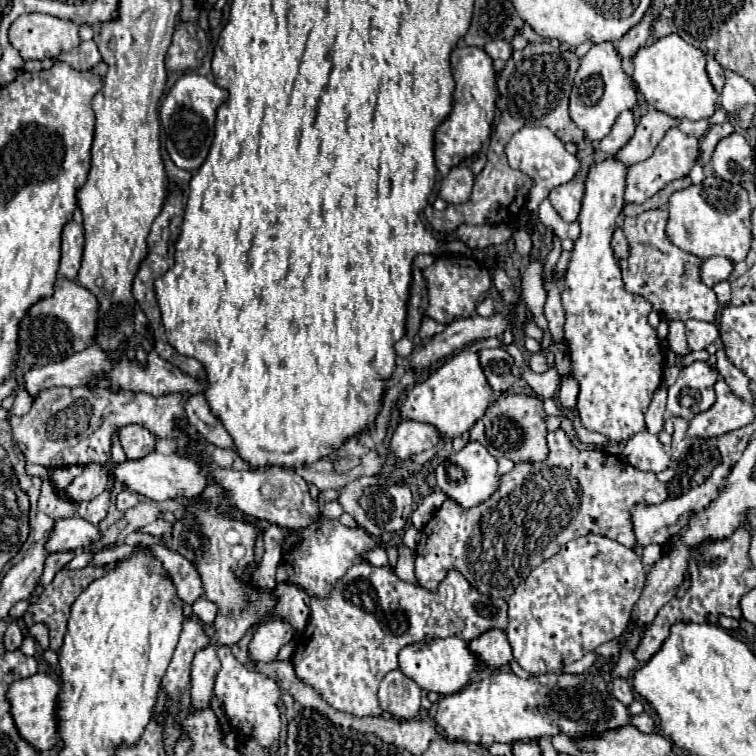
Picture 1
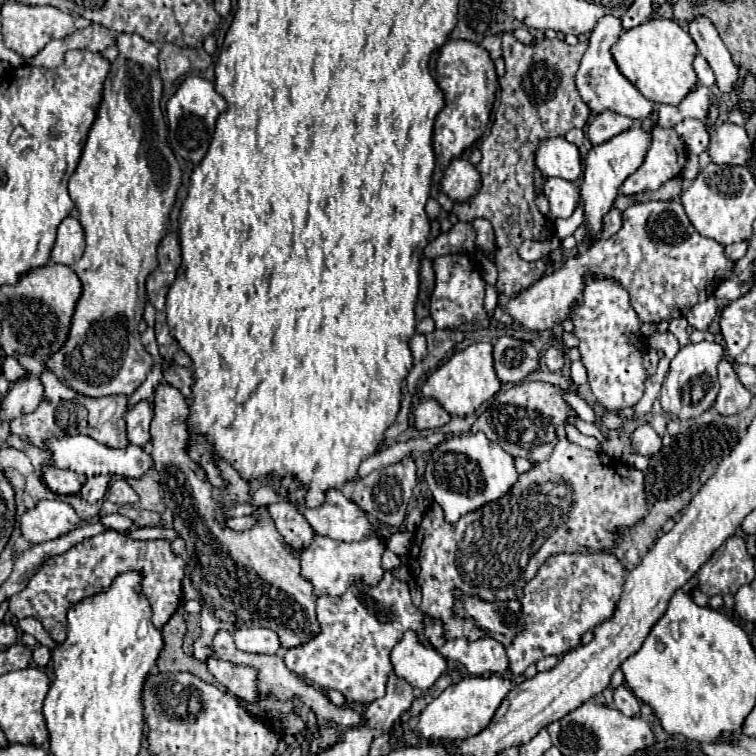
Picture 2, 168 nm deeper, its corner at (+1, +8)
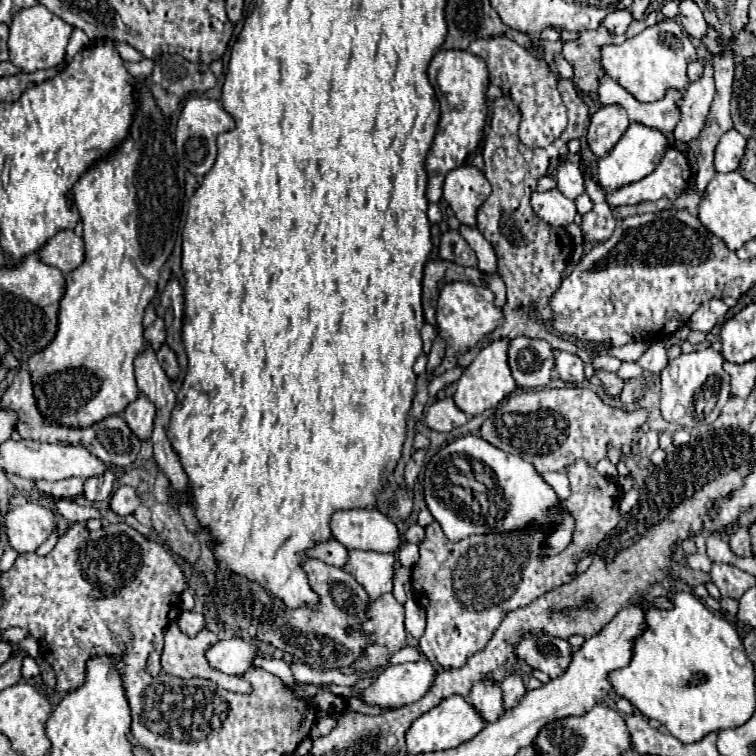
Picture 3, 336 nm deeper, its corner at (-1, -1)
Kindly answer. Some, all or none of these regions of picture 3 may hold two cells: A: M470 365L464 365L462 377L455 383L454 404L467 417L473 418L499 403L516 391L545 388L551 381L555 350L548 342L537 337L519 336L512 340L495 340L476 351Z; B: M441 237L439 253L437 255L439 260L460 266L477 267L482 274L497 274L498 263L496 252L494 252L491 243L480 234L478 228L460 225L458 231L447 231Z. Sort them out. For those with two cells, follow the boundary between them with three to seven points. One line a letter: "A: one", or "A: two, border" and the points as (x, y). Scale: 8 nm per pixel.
A: two, border (509, 340), (506, 352), (507, 365), (518, 390)
B: two, border (459, 230), (459, 234), (475, 253), (477, 266)

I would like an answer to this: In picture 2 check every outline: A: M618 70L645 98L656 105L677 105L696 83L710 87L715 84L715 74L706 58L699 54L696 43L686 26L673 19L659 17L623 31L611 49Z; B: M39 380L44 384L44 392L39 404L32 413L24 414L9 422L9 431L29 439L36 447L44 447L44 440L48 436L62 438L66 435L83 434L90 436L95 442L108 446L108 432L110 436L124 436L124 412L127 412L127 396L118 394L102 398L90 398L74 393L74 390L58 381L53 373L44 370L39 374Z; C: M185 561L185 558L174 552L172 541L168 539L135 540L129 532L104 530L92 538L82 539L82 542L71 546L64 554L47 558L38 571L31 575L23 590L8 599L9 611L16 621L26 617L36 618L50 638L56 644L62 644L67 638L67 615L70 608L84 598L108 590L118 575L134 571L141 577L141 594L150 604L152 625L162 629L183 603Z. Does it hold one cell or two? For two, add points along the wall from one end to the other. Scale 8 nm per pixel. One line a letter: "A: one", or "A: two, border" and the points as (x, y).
A: two, border (698, 53), (694, 56), (691, 65), (699, 82)
B: one
C: one

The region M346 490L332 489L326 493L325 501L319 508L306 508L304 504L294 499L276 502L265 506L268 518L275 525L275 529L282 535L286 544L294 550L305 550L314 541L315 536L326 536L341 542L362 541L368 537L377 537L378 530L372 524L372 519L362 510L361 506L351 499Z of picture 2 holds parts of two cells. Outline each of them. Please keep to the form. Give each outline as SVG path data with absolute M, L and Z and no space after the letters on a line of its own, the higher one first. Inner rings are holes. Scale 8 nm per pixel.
M332 489L326 493L324 504L319 508L306 508L301 502L297 505L298 510L316 535L341 542L377 537L378 530L372 524L372 519L345 492L344 489Z
M294 499L276 502L265 506L268 518L275 525L275 529L282 535L286 544L294 550L305 550L314 541L316 531L306 521L297 507Z

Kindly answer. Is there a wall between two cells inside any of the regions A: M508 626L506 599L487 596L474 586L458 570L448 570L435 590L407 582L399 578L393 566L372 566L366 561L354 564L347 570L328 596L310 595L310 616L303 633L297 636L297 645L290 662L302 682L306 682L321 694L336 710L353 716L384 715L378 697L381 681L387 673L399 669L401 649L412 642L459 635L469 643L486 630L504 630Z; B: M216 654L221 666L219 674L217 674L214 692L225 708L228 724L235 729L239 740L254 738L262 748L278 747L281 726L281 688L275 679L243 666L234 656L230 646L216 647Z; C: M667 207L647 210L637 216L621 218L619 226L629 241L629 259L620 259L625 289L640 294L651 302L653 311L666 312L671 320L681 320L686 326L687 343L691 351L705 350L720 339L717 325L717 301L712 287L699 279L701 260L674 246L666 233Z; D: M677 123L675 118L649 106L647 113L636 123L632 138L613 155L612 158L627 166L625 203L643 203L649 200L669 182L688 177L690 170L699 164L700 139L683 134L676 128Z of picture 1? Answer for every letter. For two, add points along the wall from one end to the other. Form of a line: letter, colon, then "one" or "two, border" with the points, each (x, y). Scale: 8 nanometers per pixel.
A: one
B: one
C: two, border (683, 322), (687, 319), (699, 319), (716, 323)
D: two, border (675, 127), (671, 127), (663, 135), (650, 155), (627, 167)

